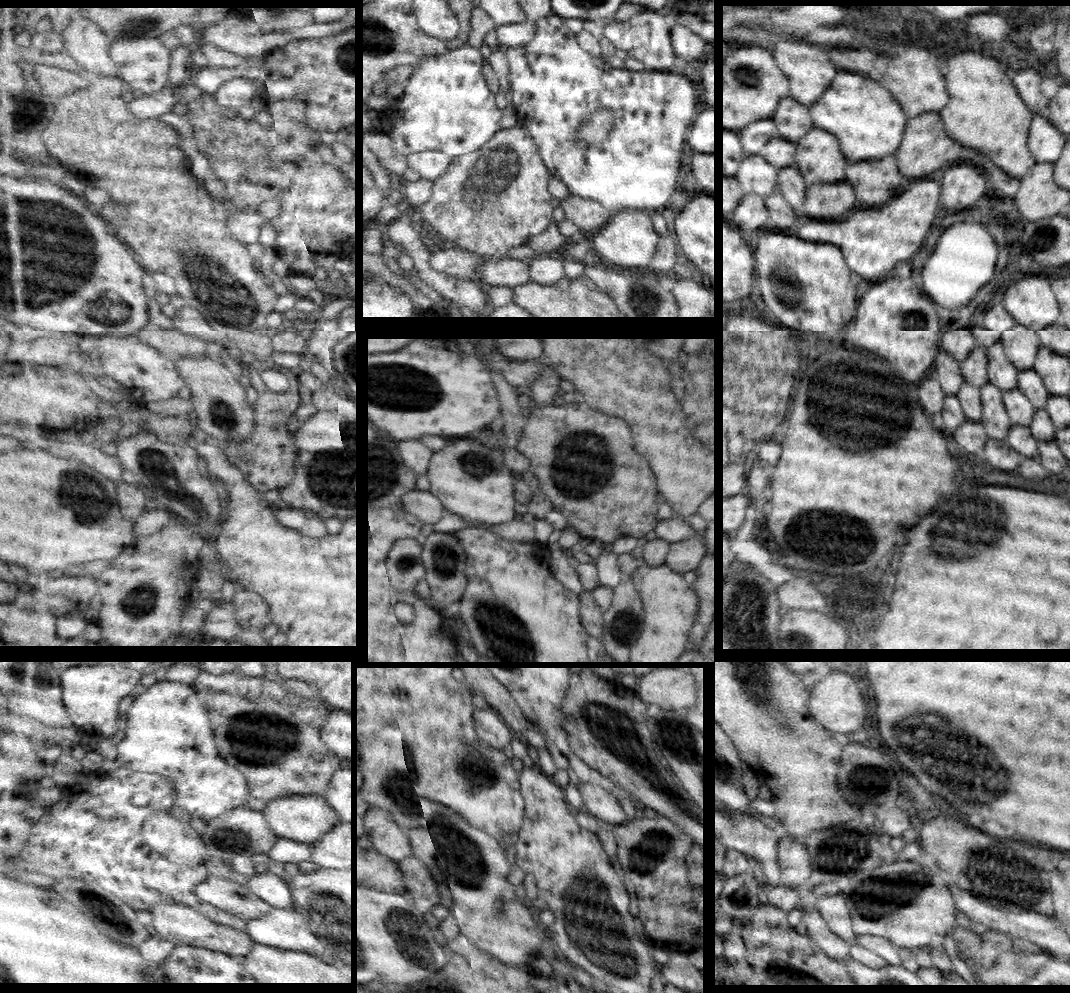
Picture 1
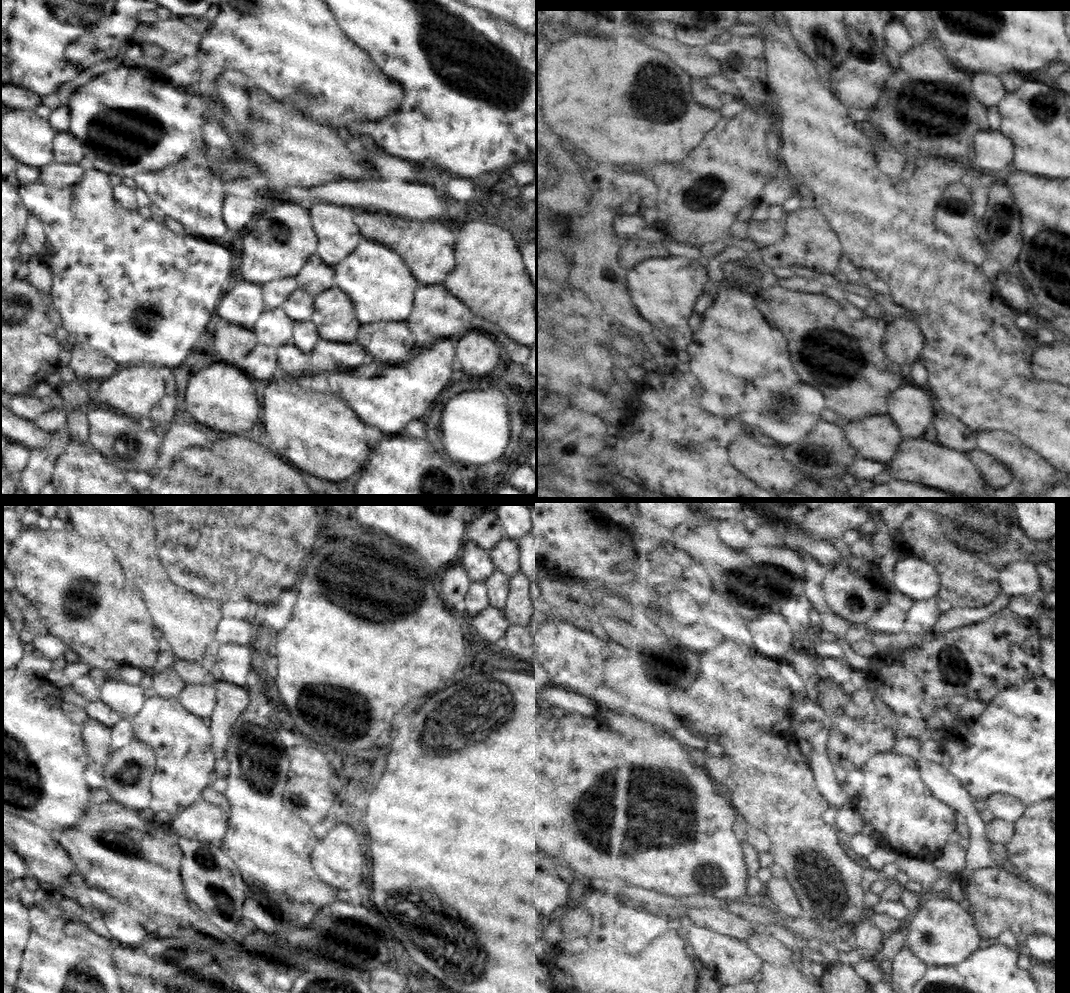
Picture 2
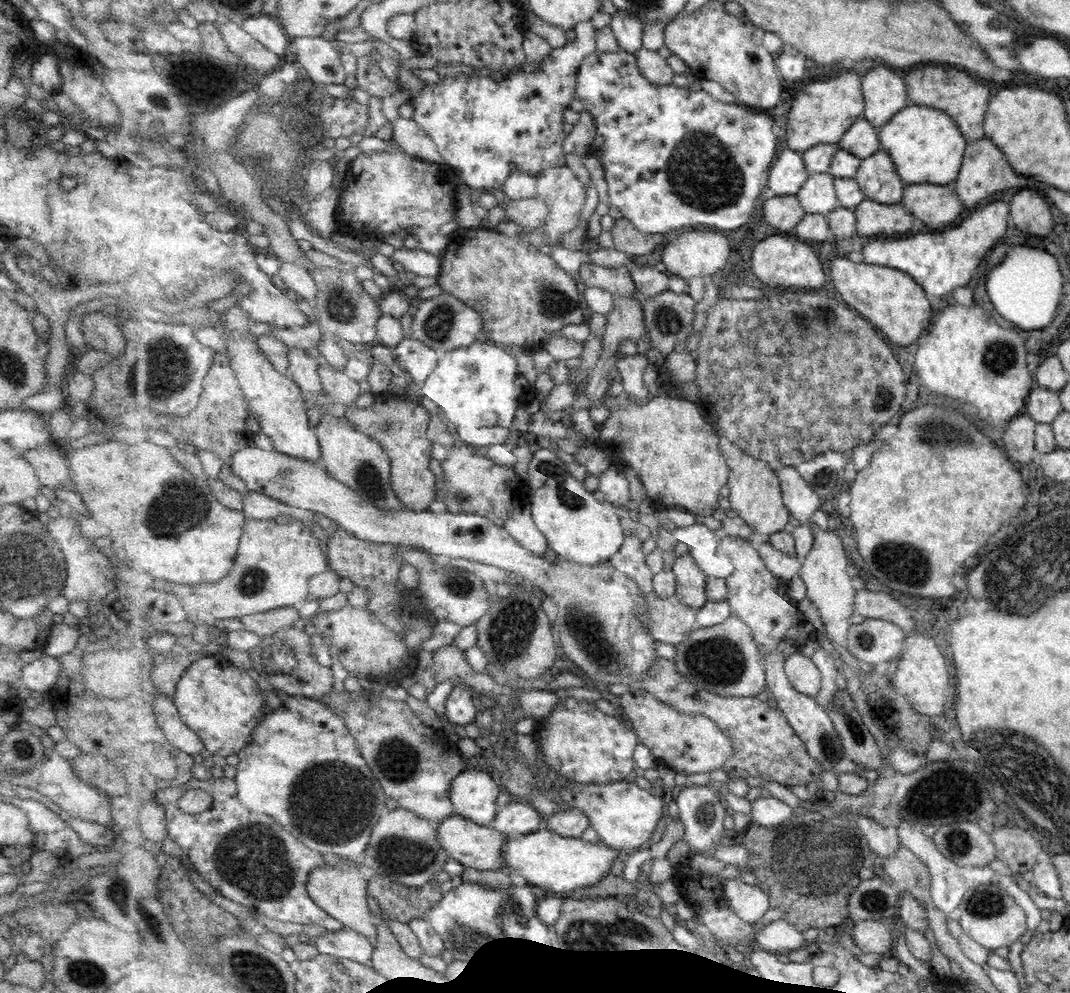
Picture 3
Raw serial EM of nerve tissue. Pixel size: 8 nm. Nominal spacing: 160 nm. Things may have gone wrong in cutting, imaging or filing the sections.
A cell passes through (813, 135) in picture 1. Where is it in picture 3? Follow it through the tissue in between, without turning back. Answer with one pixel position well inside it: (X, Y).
(879, 178)

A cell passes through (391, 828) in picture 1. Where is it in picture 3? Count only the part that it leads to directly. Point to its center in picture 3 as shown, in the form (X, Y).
(520, 818)

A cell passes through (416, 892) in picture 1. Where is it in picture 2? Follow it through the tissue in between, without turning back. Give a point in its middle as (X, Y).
(998, 476)

